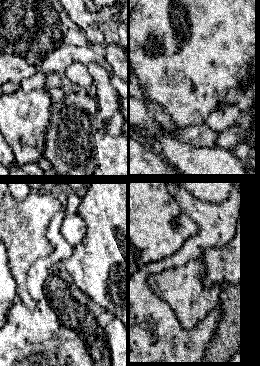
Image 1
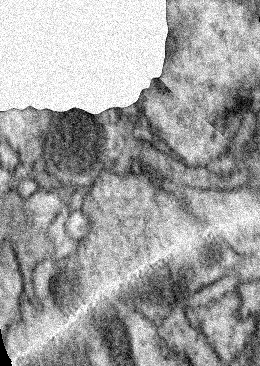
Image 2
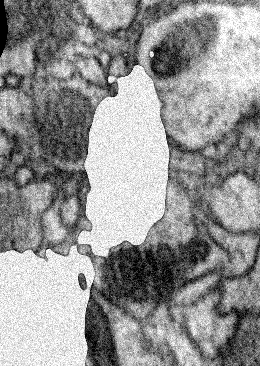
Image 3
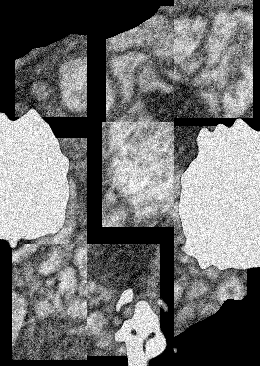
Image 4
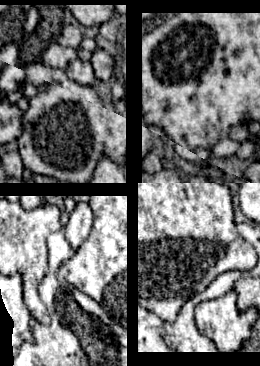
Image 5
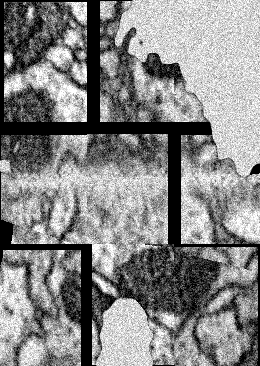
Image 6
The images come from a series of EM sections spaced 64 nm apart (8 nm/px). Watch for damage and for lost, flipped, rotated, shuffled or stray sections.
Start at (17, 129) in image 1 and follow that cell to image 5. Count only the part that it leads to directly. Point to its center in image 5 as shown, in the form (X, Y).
(4, 125)

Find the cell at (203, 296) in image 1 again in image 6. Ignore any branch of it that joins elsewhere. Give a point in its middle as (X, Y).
(217, 335)

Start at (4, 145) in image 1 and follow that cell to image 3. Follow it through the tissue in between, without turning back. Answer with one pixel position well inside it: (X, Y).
(0, 142)

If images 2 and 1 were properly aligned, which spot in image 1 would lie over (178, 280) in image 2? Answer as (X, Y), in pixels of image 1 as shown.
(141, 251)

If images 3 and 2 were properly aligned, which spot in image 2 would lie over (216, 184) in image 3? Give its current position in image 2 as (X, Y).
(220, 199)

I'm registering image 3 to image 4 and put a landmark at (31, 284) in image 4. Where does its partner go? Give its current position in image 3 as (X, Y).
(114, 42)

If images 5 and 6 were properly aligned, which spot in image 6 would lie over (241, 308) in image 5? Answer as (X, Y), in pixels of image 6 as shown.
(242, 321)

